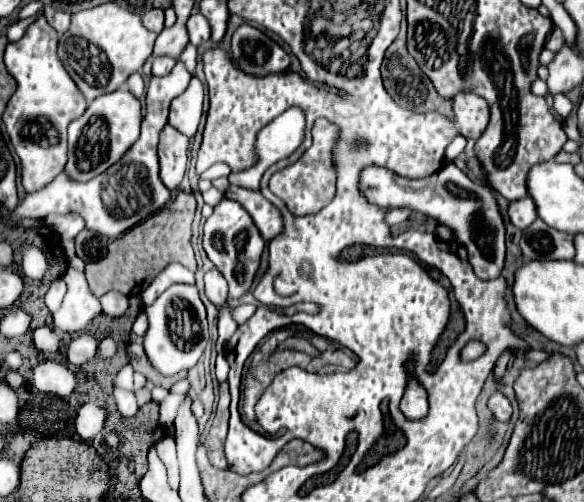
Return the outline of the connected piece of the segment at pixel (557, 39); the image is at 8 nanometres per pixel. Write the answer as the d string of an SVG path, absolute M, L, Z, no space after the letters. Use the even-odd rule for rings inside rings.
M554 29L554 31L550 33L550 39L546 41L546 47L548 47L550 51L554 51L554 53L564 47L564 37L562 37L562 31L560 31L560 29Z

